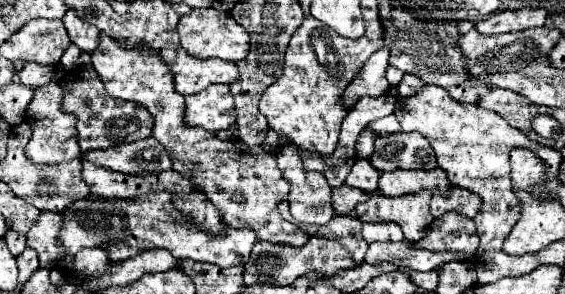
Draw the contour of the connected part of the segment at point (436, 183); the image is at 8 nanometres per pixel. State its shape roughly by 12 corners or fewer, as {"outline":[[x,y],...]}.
{"outline":[[440,167],[382,173],[378,191],[386,197],[446,191],[452,185]]}

